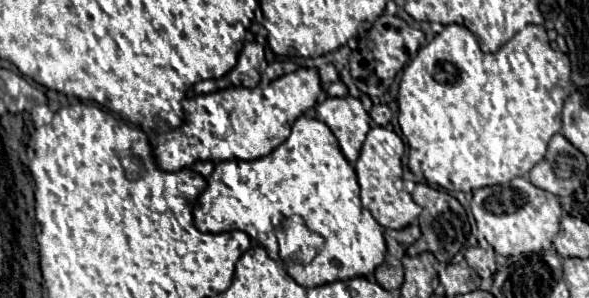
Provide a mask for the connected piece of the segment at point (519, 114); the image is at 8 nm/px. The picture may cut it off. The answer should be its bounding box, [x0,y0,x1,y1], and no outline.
[399,25,573,193]

